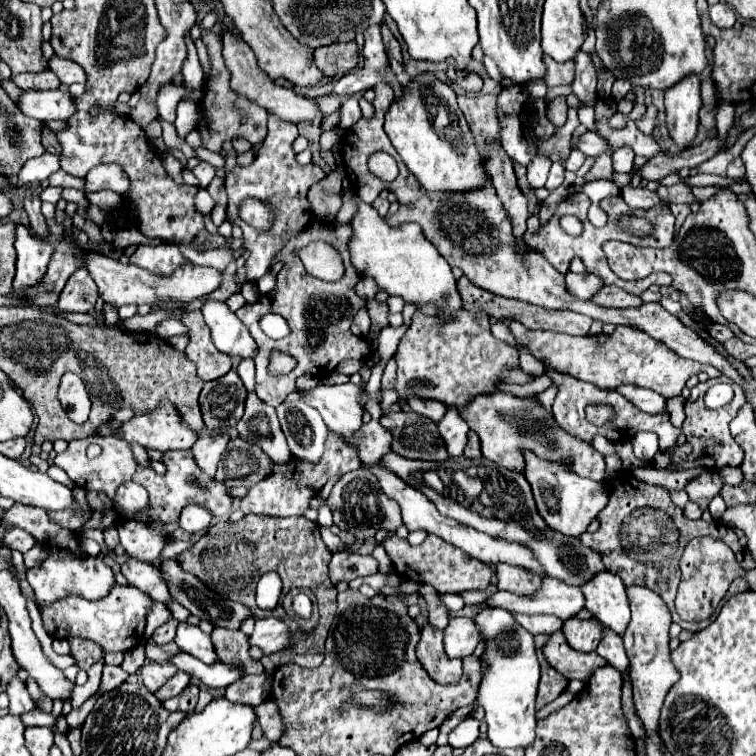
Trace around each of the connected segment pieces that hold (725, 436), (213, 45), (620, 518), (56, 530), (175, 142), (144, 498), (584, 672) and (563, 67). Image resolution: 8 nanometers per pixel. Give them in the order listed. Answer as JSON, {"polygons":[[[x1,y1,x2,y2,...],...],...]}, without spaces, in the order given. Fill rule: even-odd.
{"polygons":[[[720,376,716,380,710,380,710,386,712,384,718,384,718,382,730,382,732,388,734,388,734,398,730,404,718,408,718,410,710,410,704,406,704,396,700,398,688,398,686,400,686,420,684,420,684,426,682,426,682,434,686,434,688,442,694,444,694,450,692,454,678,462,678,466,674,466,674,470,692,470,692,468,708,468,708,470,720,470,724,466,740,466,742,464,742,448,734,442,734,438,730,436,730,420,738,414,740,406,744,404,744,390,732,382,730,378,726,376]],[[204,30,202,42,208,50,208,58,210,58,210,80,204,86,204,94,202,94,202,100,200,100,202,120,196,128,200,132,204,148,220,150,224,140,232,140,235,137,244,138,252,145,263,142,266,138,266,118,268,118,268,114,260,106,254,106,254,102,250,102,248,98,242,98,242,94,234,94,234,90,230,88,230,70,226,68,224,58,222,58,222,36,220,36,220,32,218,30],[242,112,246,114,246,122,240,122],[254,122,260,122,260,128,254,126]],[[624,472,622,478,620,478,620,482,612,486,610,504,598,514,598,518,600,518,600,528,598,528,598,532,594,532,594,534,584,534,584,536,580,538,580,542,582,542,584,546,596,550,596,552,602,556,602,562,604,562,606,570,610,570,610,572,614,572,614,574,618,572,618,574,622,576,622,580,624,580,626,586,632,586,632,584,634,584,634,586,636,586,636,584,638,584,638,586,646,586,646,588,654,590,658,596,662,596,662,600,668,604,668,608,670,608,670,612,672,612,672,616,674,616,674,622,678,622,682,628,686,628,686,630,690,630,690,632,696,632,696,628,694,628,690,622,680,620,678,614,676,614,676,610,674,610,676,588,678,588,678,582,680,582,678,562,672,562,672,558,666,558,666,562,646,562,646,572,640,572,640,562,630,562,630,558,626,558,626,552,624,552,622,546,620,546,620,530,622,530,624,518,626,518,628,514,632,514,634,510,644,508,644,506,658,508,658,510,666,510,666,514,670,514,670,518,674,518,674,522,682,518,682,510,672,504,670,496,668,496,668,490,666,490,664,486,648,486,648,484,640,482,638,478,634,478,632,472],[658,576,666,576,666,578,668,578,668,586,660,588,660,586,656,584]],[[14,504,2,518,2,522,8,522,10,526,26,530,38,544,48,544,50,552,48,558,42,562,40,568,30,568,28,570,28,582,34,588,36,594,36,606,48,606,52,602,58,602,68,596,82,596,86,600,100,600,116,584,114,572,108,564,102,562,98,556,90,556,82,550,80,546,80,534,68,528,62,528,58,522,50,520,46,510,36,508,36,506,26,506,26,504]],[[158,118,158,122,162,124,162,130,164,130,164,134,162,134,162,138,164,138,164,144,168,146,168,148,176,148,176,150,180,150,183,152,187,159,192,158,194,156,193,148,178,136,178,132,176,132,176,126,174,124,168,124,166,120,162,120,162,118]],[[126,482,118,488,116,504,120,504,120,510,126,514,126,518,130,518,148,504,148,492,136,482]],[[562,632,550,634,542,652,544,652,548,664,552,668,556,668,568,680,572,680,572,678,588,680,594,674,596,668,606,664,606,660,602,656,598,656,596,652,584,654,584,652,578,652,578,650,570,648]],[[544,56,546,62,546,84,548,86,560,86,560,84,572,84,574,82,574,62,554,62,550,56]]]}

